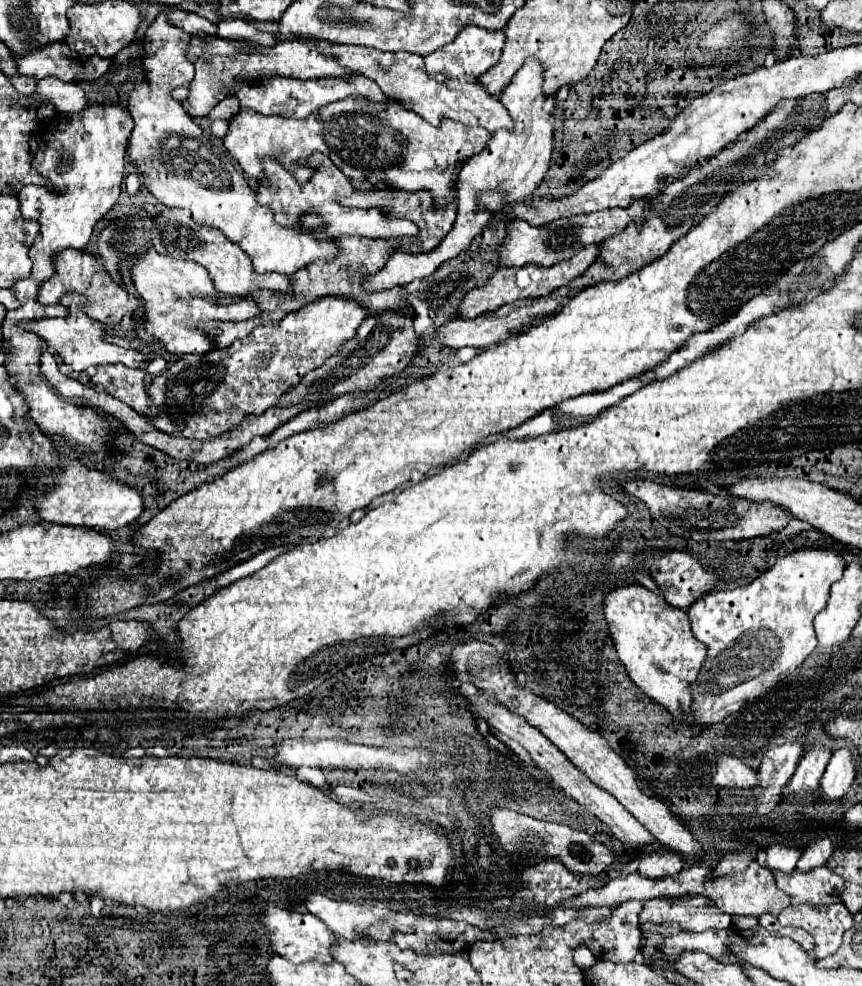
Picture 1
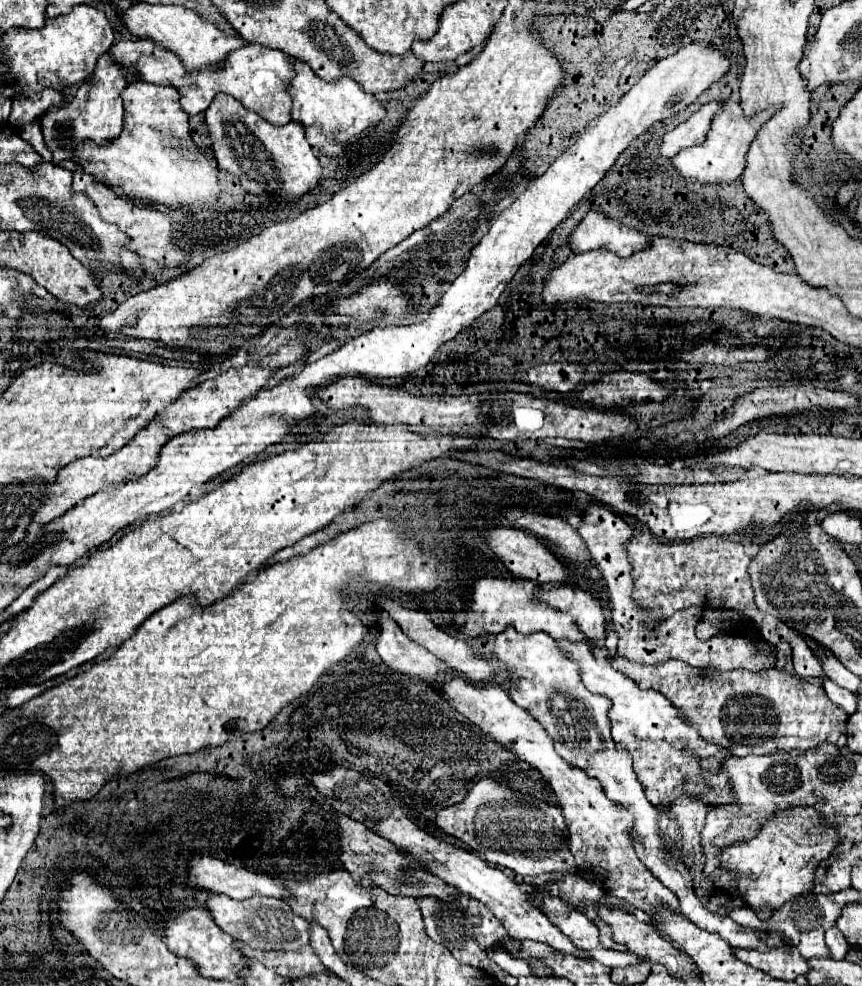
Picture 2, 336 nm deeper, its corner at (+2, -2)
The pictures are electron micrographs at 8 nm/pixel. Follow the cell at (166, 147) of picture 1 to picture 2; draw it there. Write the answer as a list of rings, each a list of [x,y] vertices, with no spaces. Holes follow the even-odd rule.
[[[131,83],[123,93],[123,105],[125,105],[125,123],[123,131],[117,137],[117,141],[111,141],[109,145],[97,147],[97,145],[81,145],[77,149],[77,163],[83,167],[85,173],[93,175],[95,181],[105,185],[117,185],[123,187],[125,195],[133,201],[143,201],[147,205],[165,205],[169,209],[181,209],[191,215],[201,213],[203,209],[215,205],[219,201],[219,179],[217,179],[217,161],[213,155],[201,151],[195,141],[189,135],[189,115],[183,111],[179,103],[179,93],[175,87],[167,85],[153,85],[153,83]]]

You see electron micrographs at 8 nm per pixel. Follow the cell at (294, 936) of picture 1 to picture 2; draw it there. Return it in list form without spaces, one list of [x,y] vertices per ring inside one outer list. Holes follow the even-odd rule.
[[[211,893],[207,899],[207,907],[211,909],[215,923],[225,933],[247,943],[253,949],[297,951],[297,949],[309,945],[309,939],[311,939],[309,923],[303,917],[299,917],[297,913],[293,913],[291,907],[283,901],[267,899],[267,897],[251,897],[245,901],[237,901],[237,899],[231,899],[227,895]]]

